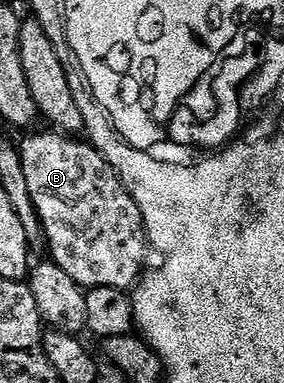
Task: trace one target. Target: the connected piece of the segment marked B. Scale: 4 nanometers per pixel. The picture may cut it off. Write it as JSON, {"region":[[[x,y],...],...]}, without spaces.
{"region":[[[62,132],[50,133],[35,134],[18,147],[26,183],[29,184],[29,194],[36,206],[40,224],[43,225],[46,245],[51,245],[50,261],[65,268],[65,272],[73,276],[78,286],[108,286],[130,291],[144,273],[143,261],[147,258],[147,249],[149,250],[147,229],[141,208],[137,208],[137,200],[127,191],[119,173],[90,141]]]}

